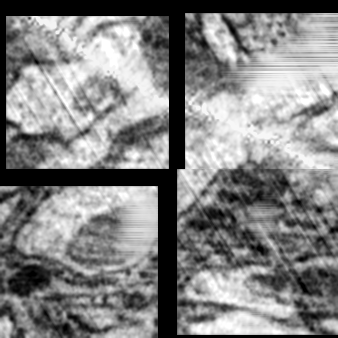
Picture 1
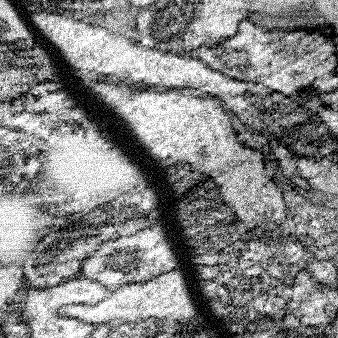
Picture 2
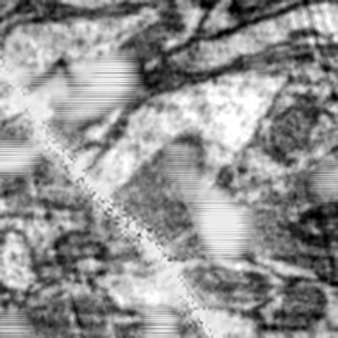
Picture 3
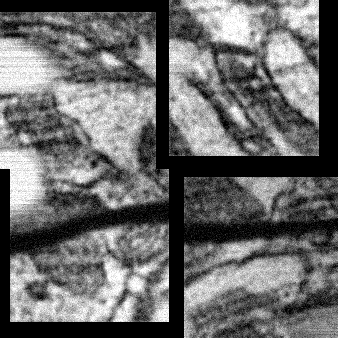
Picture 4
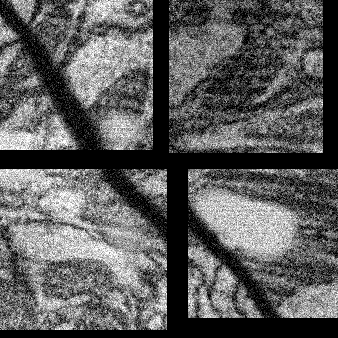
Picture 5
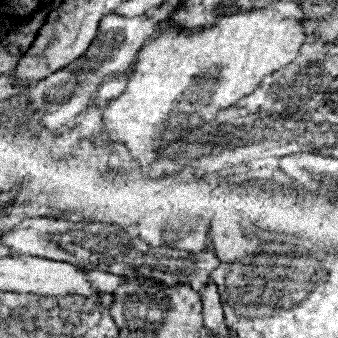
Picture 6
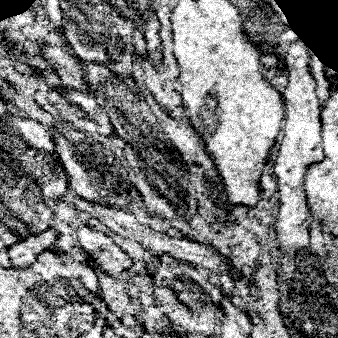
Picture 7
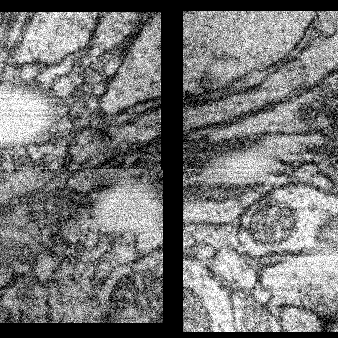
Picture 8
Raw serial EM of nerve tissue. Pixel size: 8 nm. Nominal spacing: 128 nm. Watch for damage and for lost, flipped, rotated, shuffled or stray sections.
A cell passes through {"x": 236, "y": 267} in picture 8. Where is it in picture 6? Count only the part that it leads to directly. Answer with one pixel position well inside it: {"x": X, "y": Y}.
{"x": 212, "y": 315}

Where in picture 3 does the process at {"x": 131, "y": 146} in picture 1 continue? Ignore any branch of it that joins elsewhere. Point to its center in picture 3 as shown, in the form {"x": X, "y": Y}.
{"x": 174, "y": 145}

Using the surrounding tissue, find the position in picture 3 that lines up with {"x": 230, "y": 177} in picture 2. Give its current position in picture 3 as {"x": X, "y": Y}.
{"x": 116, "y": 181}

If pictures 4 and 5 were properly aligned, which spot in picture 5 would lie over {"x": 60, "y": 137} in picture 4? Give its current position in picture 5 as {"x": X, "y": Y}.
{"x": 214, "y": 102}

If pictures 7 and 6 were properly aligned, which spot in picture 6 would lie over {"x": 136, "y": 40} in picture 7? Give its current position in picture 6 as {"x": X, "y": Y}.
{"x": 319, "y": 80}

